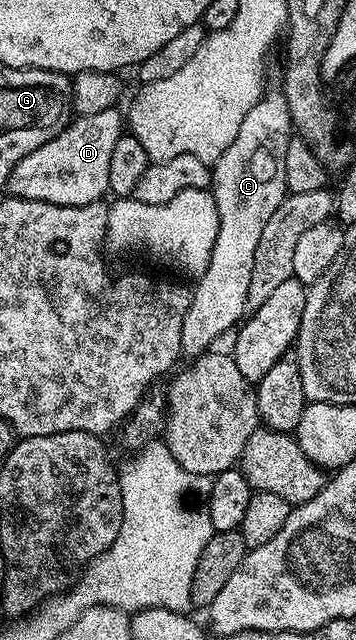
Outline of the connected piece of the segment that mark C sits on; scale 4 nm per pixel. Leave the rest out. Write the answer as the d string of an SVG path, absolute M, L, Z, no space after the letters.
M280 88L266 89L261 99L247 112L239 136L231 140L227 152L211 166L211 193L219 208L219 232L211 260L191 290L187 316L183 316L181 353L186 359L206 353L215 336L236 327L246 317L247 287L255 264L255 247L267 220L284 200L287 144L295 137L287 96Z

